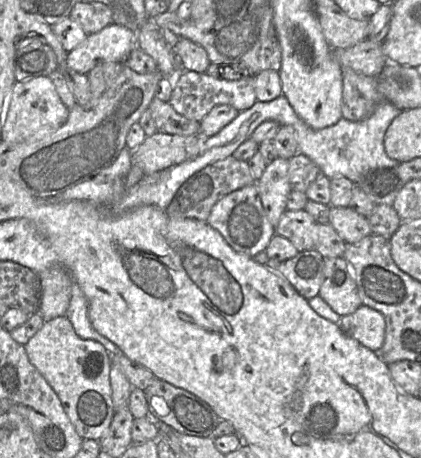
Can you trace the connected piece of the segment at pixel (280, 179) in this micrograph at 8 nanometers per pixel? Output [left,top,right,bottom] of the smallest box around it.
[257,157,292,227]

